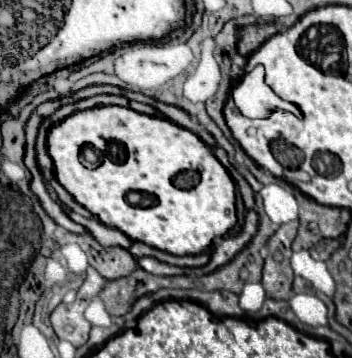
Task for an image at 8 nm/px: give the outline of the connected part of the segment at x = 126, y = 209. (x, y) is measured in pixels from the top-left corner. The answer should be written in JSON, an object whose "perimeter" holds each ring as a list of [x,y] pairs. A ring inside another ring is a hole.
{"perimeter":[[[96,106],[92,110],[74,112],[48,132],[48,154],[54,160],[56,180],[60,180],[60,184],[74,196],[78,204],[90,210],[106,226],[118,228],[130,240],[144,242],[152,248],[176,256],[202,254],[212,246],[214,238],[226,236],[238,220],[236,186],[226,168],[194,132],[180,128],[166,118],[146,116],[122,106]],[[84,146],[100,150],[104,154],[104,164],[96,170],[84,168],[80,162]],[[128,192],[140,192],[144,196],[144,206],[132,206],[126,200]]]}

